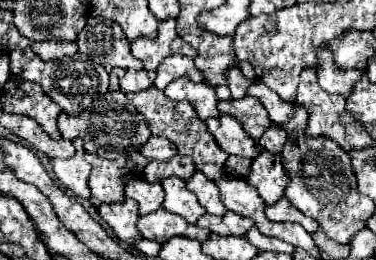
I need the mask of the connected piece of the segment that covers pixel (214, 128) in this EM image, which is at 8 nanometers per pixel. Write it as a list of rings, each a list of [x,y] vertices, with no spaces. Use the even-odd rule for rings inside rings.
[[[219,115],[207,121],[207,129],[217,139],[221,149],[229,155],[241,155],[247,159],[257,157],[255,141],[249,139],[249,135],[245,135],[245,129],[241,127],[241,123],[237,123],[237,119],[229,115]]]

